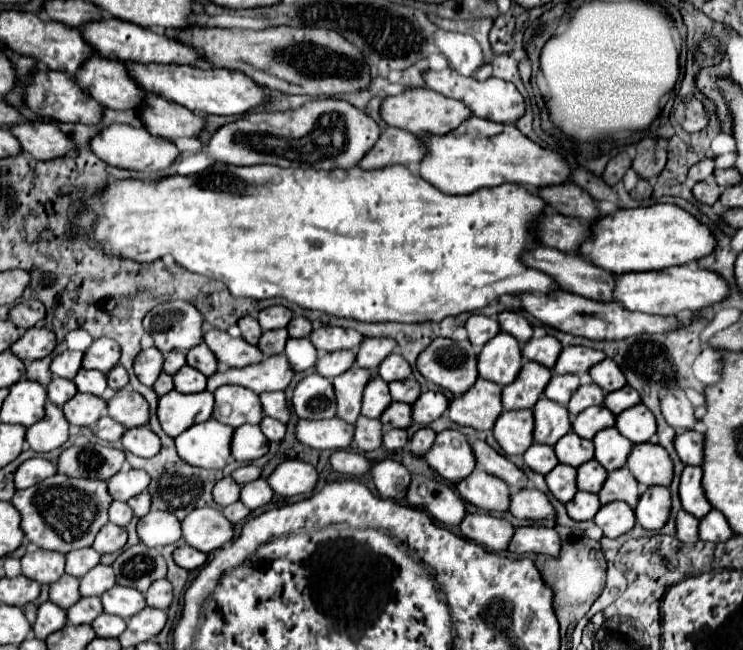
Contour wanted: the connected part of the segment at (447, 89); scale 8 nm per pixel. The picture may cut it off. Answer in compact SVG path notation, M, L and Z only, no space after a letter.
M453 69L427 71L423 77L425 77L429 89L433 89L433 91L445 95L445 97L463 101L473 111L473 115L477 115L477 117L483 117L483 119L489 119L489 121L495 121L495 123L515 123L517 119L521 119L525 115L525 99L517 91L517 87L509 81L503 81L503 79L497 79L497 77L491 77L487 81L475 81L471 77L459 75Z

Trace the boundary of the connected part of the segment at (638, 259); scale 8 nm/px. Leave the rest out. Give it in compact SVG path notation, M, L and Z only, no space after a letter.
M657 203L651 207L637 207L637 209L621 209L615 215L605 215L597 221L593 227L593 237L581 245L583 257L593 261L595 265L609 269L617 275L629 273L629 271L657 271L667 269L673 265L687 265L689 261L699 261L707 255L711 255L717 247L717 239L713 231L703 225L697 217L687 213L685 209L671 205L671 203Z

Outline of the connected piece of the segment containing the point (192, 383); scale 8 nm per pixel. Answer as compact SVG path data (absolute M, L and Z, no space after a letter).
M189 365L181 367L173 379L179 393L201 393L207 387L207 377Z

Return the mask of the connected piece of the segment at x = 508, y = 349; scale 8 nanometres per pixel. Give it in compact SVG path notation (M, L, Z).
M505 331L497 333L479 353L479 377L501 387L513 383L521 367L521 345Z

